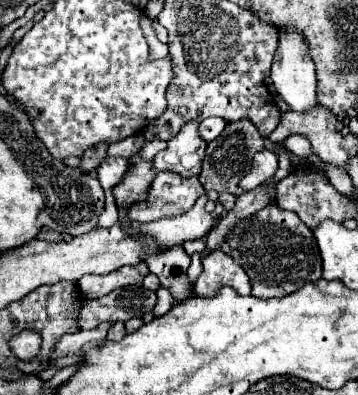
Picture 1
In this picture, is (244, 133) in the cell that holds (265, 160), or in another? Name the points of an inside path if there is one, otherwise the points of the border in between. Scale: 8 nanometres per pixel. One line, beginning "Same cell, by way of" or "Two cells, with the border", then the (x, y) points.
Two cells, with the border (240, 192), (240, 181), (249, 173), (254, 157), (265, 149)

